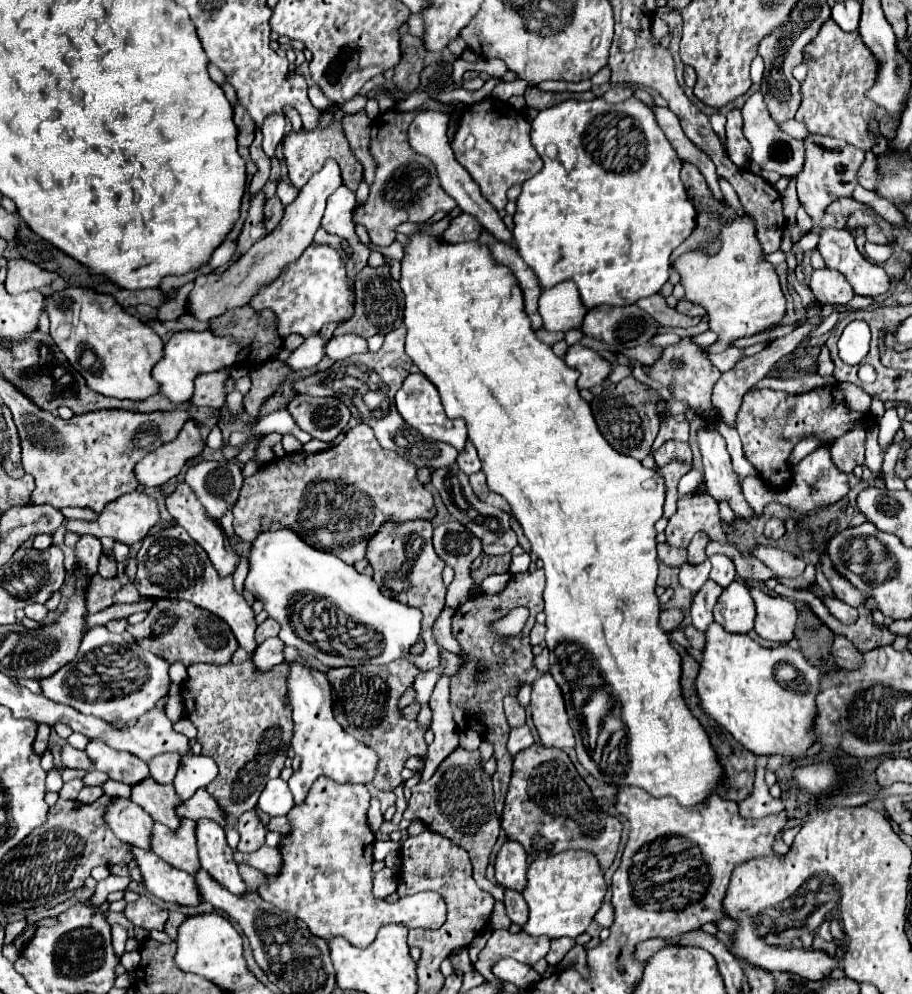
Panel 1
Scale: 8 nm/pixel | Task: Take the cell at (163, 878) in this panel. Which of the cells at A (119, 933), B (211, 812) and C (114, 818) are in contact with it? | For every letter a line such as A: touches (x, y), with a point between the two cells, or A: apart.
A: apart
B: apart
C: touches (139, 847)

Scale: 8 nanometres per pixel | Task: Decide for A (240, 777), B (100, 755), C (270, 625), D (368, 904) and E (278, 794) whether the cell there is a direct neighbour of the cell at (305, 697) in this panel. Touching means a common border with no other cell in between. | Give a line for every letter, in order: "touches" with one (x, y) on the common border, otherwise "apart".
A: touches (289, 703)
B: apart
C: apart
D: touches (331, 779)
E: touches (291, 793)

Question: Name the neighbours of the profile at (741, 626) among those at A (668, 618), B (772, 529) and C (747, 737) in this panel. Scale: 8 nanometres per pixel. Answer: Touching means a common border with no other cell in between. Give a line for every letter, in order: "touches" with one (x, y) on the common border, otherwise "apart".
A: apart
B: apart
C: touches (727, 630)

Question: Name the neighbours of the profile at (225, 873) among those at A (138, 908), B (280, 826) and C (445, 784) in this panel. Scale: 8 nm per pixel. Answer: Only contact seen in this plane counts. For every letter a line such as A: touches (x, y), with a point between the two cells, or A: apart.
A: apart
B: apart
C: apart

